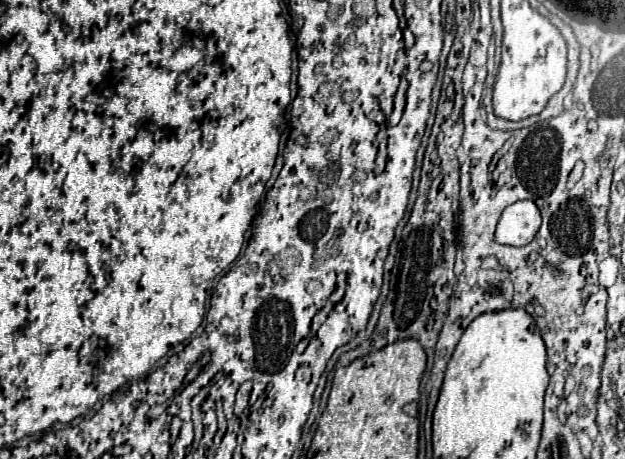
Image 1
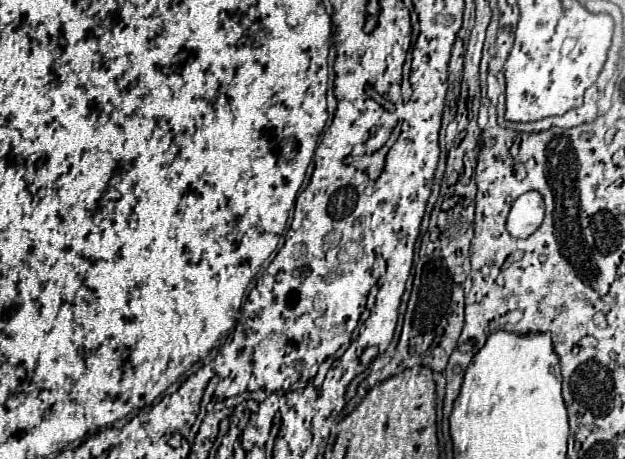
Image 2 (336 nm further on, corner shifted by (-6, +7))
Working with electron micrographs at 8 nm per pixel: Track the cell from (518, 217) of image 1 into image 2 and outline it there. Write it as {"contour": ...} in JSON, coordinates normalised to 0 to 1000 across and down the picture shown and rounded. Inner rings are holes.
{"contour":[[[843,418],[830,427],[814,462],[811,475],[811,505],[824,519],[843,519],[850,514],[869,484],[869,431],[862,418]]]}

